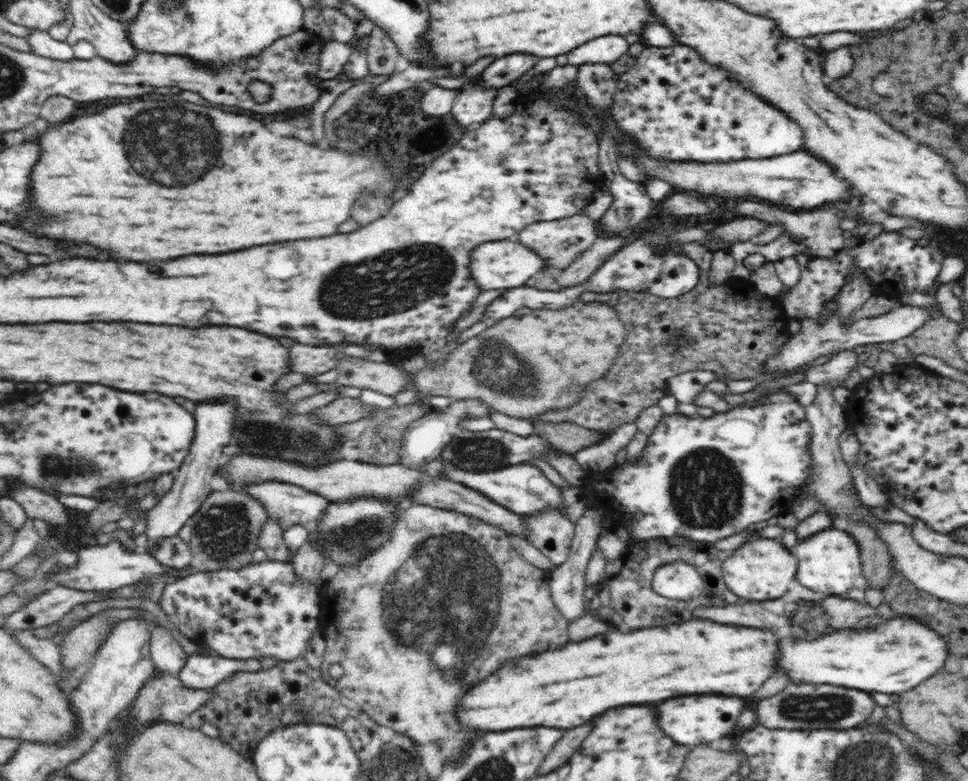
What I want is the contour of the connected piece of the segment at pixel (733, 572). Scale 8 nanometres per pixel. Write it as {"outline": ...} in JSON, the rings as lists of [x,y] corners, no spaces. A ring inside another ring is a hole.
{"outline":[[[762,538],[740,546],[722,566],[728,588],[748,600],[774,600],[788,592],[796,574],[796,558],[776,540]]]}

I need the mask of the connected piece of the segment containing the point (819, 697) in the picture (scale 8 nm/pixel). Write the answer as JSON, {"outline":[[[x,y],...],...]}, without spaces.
{"outline":[[[788,684],[778,696],[770,698],[760,706],[756,722],[774,730],[842,730],[857,728],[872,714],[877,704],[870,693],[852,688],[836,687],[834,685],[796,686]]]}

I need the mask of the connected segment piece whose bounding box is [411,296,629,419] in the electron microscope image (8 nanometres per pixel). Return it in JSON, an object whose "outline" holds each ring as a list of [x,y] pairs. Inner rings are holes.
{"outline":[[[592,296],[591,298],[578,298],[570,308],[564,308],[564,310],[532,310],[530,314],[524,314],[524,316],[510,316],[502,320],[496,321],[490,328],[484,329],[484,332],[480,332],[478,336],[472,336],[472,338],[466,340],[459,348],[450,352],[442,362],[431,362],[427,360],[426,366],[413,378],[413,383],[418,390],[420,400],[425,400],[429,396],[448,396],[452,400],[482,400],[490,408],[513,416],[514,418],[528,419],[534,415],[548,412],[548,410],[564,410],[572,407],[574,404],[581,405],[580,396],[583,395],[583,390],[593,380],[599,379],[602,375],[605,375],[610,370],[613,364],[619,362],[619,351],[623,346],[625,338],[629,337],[624,323],[619,319],[617,312],[607,304],[601,302],[598,298]]]}

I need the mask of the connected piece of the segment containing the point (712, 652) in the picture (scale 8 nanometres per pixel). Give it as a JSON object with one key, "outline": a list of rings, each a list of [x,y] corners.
{"outline":[[[692,620],[692,622],[684,622],[684,624],[672,624],[668,628],[644,628],[644,630],[634,630],[634,632],[626,632],[622,634],[624,628],[618,628],[604,634],[604,636],[596,636],[578,644],[566,644],[562,650],[550,650],[544,652],[540,656],[526,656],[514,662],[508,662],[506,666],[500,668],[500,672],[492,674],[490,678],[486,678],[482,684],[478,684],[474,690],[470,690],[464,700],[460,702],[458,708],[458,720],[464,726],[478,729],[482,728],[484,732],[507,731],[510,728],[548,727],[548,728],[576,728],[582,726],[584,722],[588,722],[590,718],[594,718],[594,714],[602,714],[610,708],[618,706],[626,706],[626,704],[654,704],[666,698],[674,698],[674,696],[688,696],[688,694],[726,694],[726,696],[750,696],[752,692],[756,692],[760,688],[760,684],[764,684],[764,680],[768,680],[776,668],[776,648],[778,648],[778,638],[772,632],[764,632],[764,630],[754,630],[754,628],[738,628],[738,626],[724,626],[724,624],[716,624],[710,620]]]}

